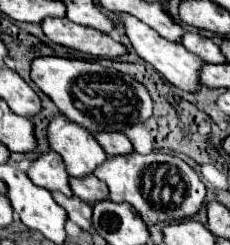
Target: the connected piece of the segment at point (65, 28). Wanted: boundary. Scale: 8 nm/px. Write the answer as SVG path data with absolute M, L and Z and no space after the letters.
M46 18L42 22L42 30L52 42L96 58L114 60L126 54L126 48L116 40L112 40L108 34L98 32L96 28L74 24L68 18Z

